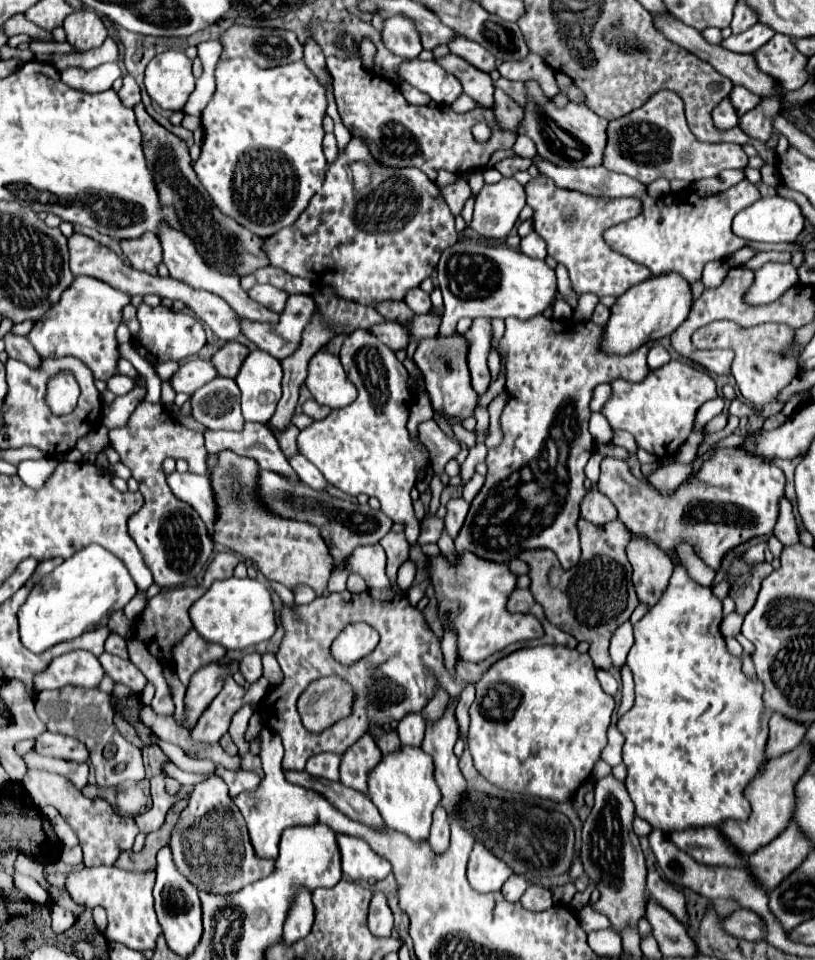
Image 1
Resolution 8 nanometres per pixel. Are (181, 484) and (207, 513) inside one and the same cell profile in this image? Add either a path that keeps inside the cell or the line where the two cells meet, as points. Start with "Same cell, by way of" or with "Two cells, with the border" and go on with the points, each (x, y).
Same cell, by way of (195, 498)

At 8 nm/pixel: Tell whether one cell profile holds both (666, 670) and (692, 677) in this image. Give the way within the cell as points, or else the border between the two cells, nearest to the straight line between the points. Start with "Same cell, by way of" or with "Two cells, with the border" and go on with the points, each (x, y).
Same cell, by way of (679, 666)

